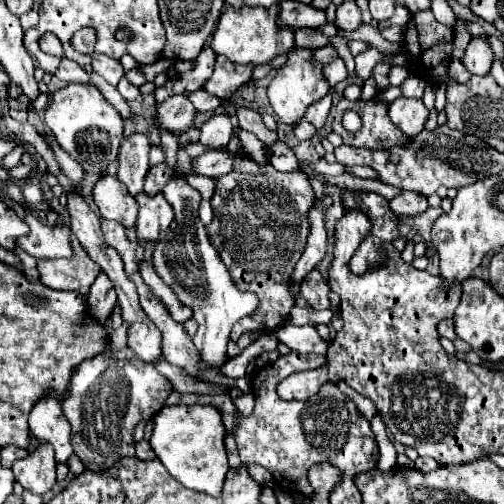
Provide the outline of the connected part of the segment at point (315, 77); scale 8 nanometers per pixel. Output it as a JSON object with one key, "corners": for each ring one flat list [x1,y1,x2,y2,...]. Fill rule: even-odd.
{"corners":[[293,47,287,53,287,63,275,73,271,85,267,87,267,95,269,101,275,109,275,115,279,117,279,121,287,123,287,125,295,125,303,115,305,109,315,103,317,99,321,99,323,95,329,93,329,81,323,75,323,63,315,63,313,59,313,49,305,49,305,47]]}

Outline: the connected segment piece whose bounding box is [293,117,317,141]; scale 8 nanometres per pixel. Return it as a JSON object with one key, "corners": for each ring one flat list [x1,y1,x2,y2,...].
{"corners":[[303,117,303,119,295,125,295,129,293,129,295,137,297,137,297,139,301,139,301,141,305,141,305,139,313,137,313,135,315,135,315,131,317,131,317,129,315,129,315,127,305,119,305,117]]}

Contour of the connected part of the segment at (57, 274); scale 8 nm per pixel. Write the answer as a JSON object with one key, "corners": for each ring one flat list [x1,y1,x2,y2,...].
{"corners":[[71,235,71,247,71,259,41,259,37,263,37,271,41,283,45,283,49,289,69,289,87,295,91,283,99,275,99,265,91,261,75,235]]}

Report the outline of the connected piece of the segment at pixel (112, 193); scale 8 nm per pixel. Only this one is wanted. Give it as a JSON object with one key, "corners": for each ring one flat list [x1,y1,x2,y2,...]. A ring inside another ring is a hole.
{"corners":[[101,175,93,187,93,201,103,219,117,221,123,227,135,227,137,201,129,195,117,175]]}

